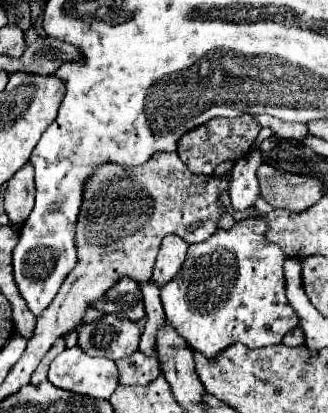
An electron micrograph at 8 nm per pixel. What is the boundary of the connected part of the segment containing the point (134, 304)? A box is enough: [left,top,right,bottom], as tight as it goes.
[93,277,145,321]

